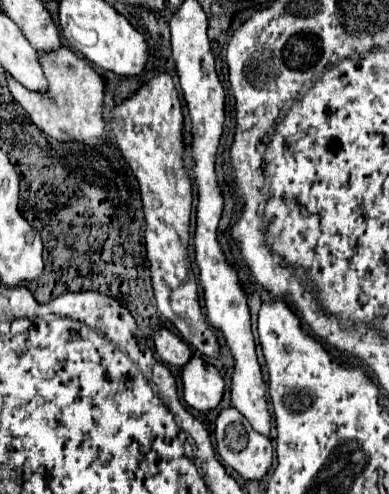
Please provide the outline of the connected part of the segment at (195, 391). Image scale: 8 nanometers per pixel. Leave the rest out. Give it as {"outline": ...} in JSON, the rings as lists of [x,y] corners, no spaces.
{"outline":[[[194,356],[182,368],[182,394],[188,406],[198,412],[208,412],[220,404],[224,380],[212,364]]]}

